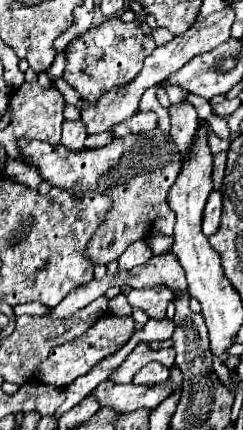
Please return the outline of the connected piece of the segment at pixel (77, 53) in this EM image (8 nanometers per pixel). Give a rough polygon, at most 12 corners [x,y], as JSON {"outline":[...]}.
{"outline":[[118,16],[76,36],[62,78],[94,104],[156,48]]}

